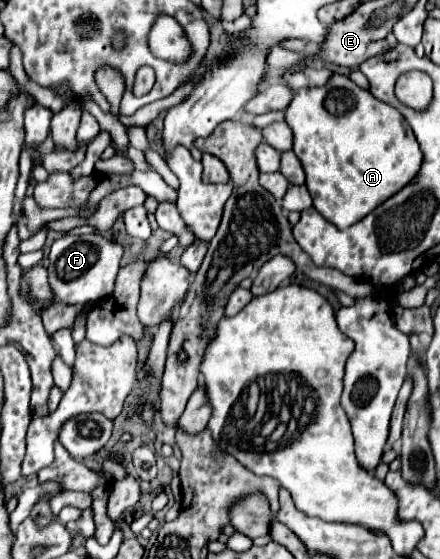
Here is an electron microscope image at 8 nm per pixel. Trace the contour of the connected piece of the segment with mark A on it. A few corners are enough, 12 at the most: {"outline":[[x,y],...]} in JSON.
{"outline":[[336,74],[286,108],[340,230],[414,180],[404,116]]}

